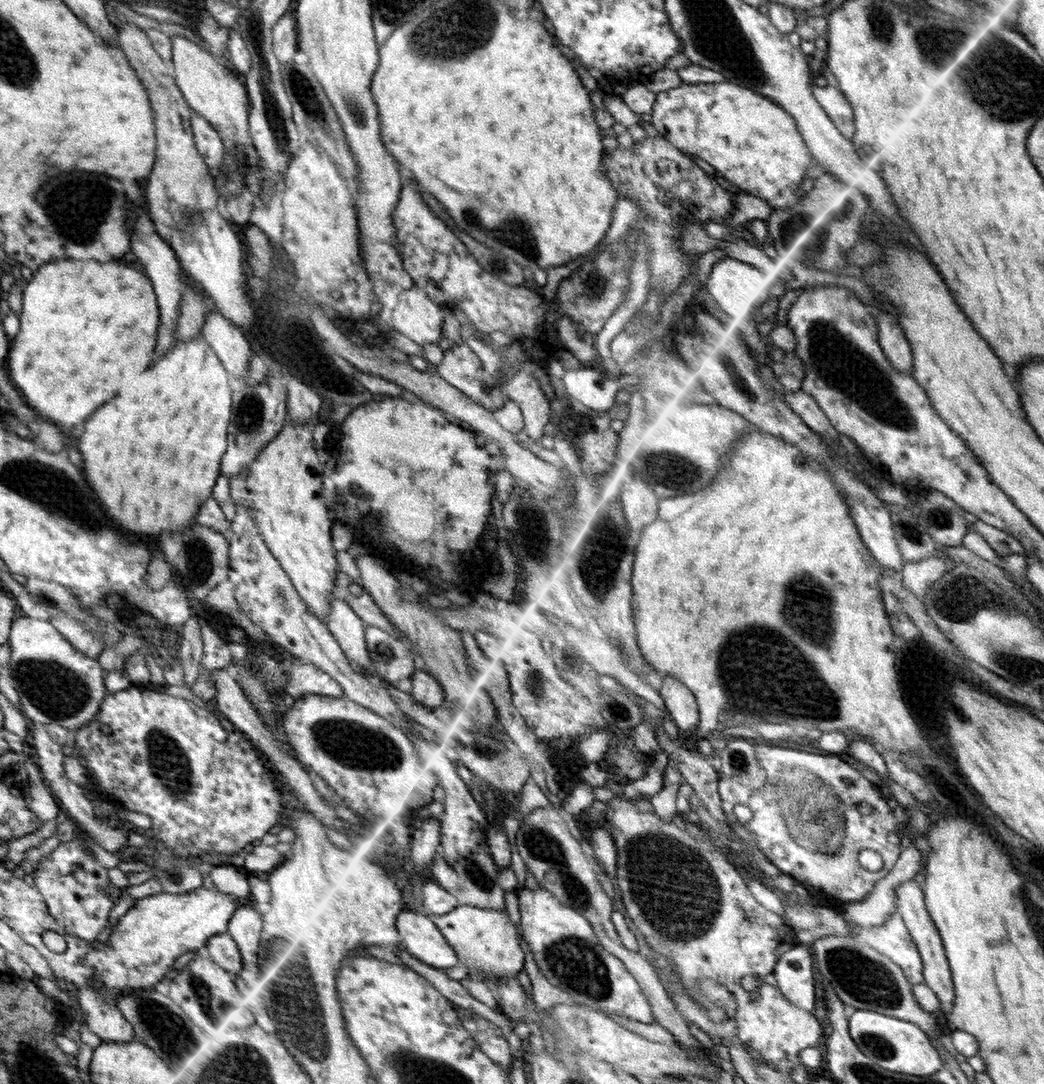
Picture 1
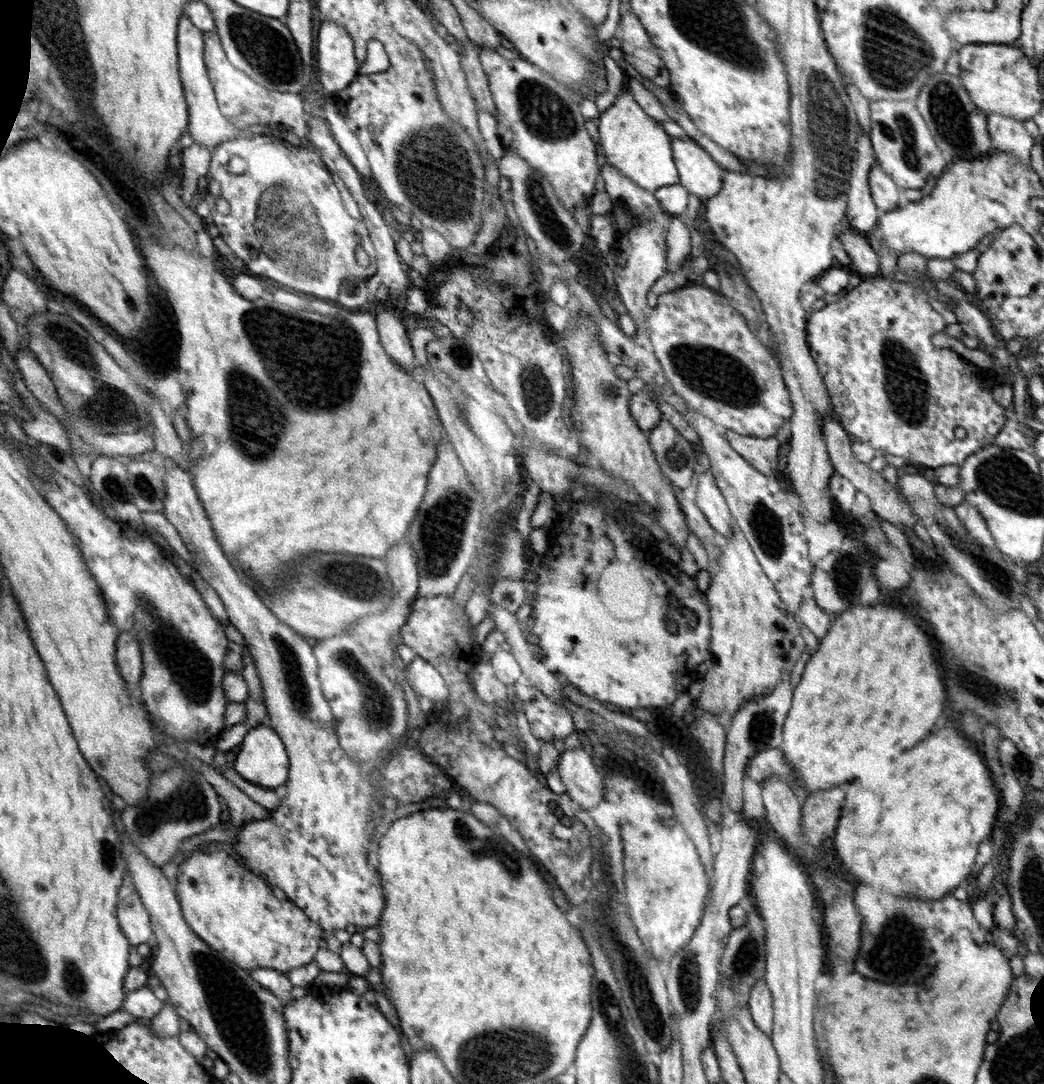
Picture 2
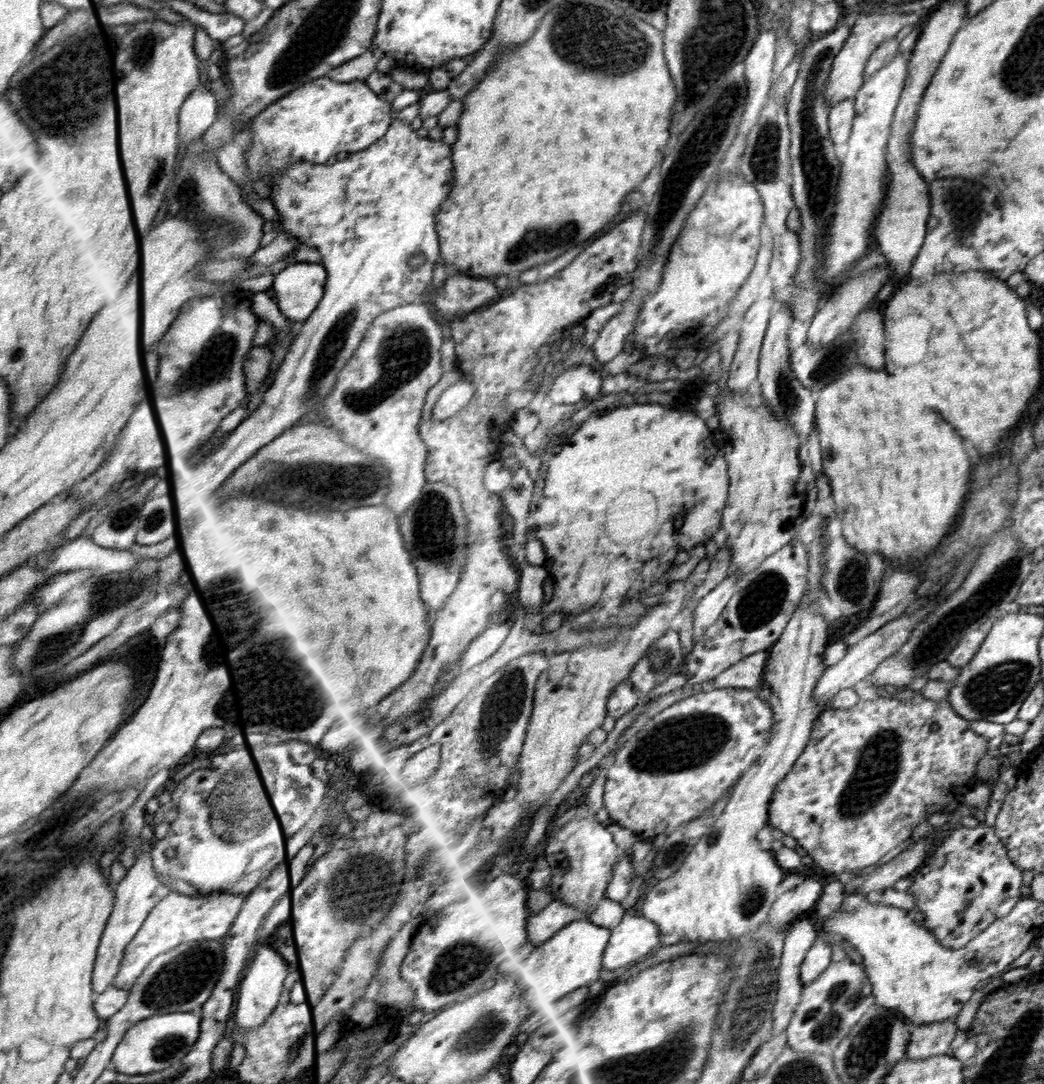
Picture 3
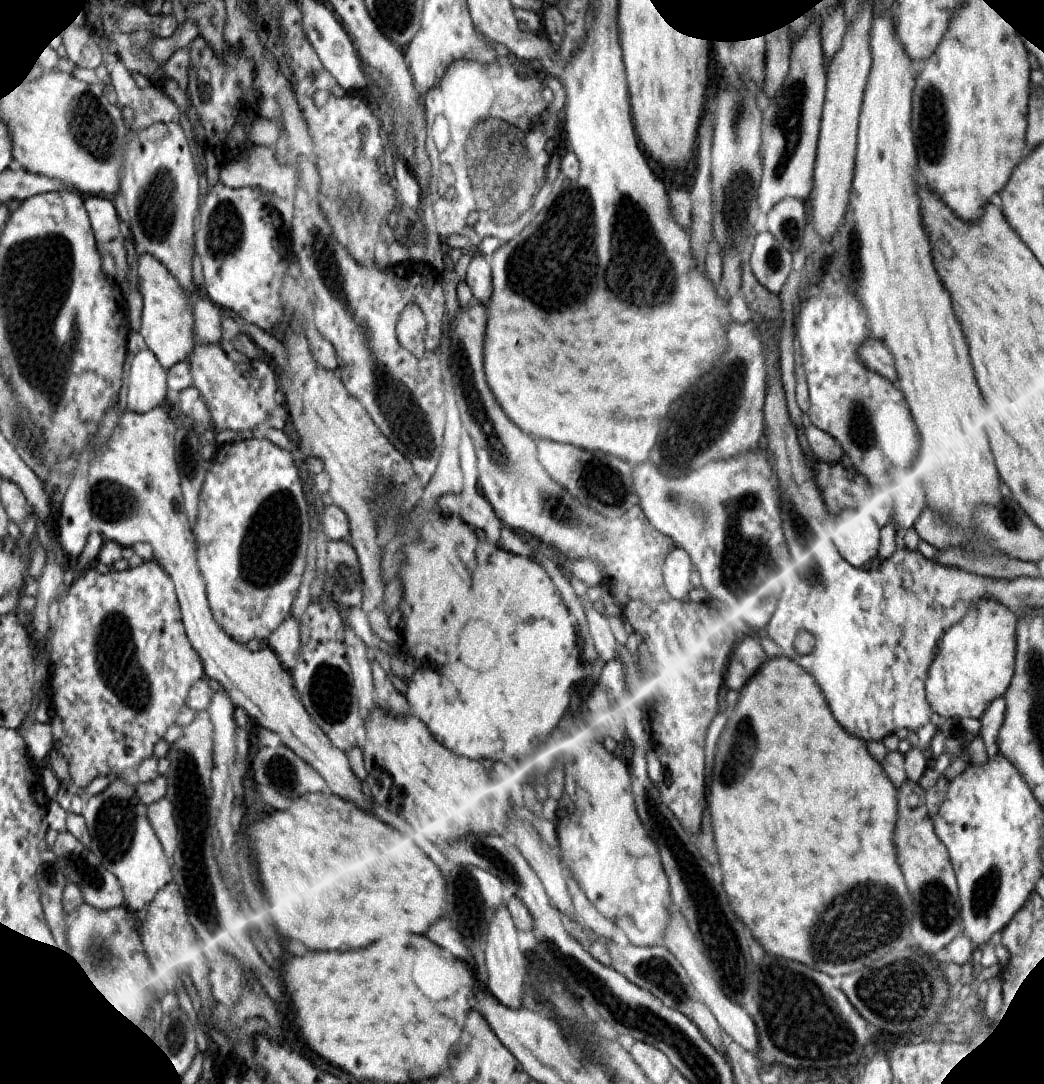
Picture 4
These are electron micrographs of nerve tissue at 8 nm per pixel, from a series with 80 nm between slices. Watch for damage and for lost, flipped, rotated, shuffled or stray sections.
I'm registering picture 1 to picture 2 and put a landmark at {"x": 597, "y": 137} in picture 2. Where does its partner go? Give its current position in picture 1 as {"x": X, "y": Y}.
{"x": 521, "y": 950}

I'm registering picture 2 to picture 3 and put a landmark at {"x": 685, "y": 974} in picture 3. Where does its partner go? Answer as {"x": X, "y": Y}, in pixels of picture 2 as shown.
{"x": 758, "y": 150}

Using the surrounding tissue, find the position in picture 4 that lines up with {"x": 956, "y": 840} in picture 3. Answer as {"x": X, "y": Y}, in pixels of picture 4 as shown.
{"x": 23, "y": 693}

